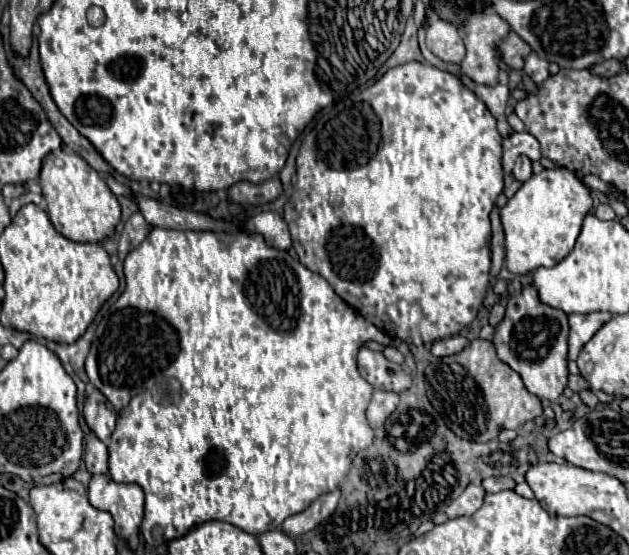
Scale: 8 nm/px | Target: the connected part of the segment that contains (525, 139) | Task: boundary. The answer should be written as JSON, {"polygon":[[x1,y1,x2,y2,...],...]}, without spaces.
{"polygon":[[512,133,508,139,504,139,503,147,503,170,505,175,512,176,512,168,516,157,526,155,532,161,540,159,540,143,530,133]]}

